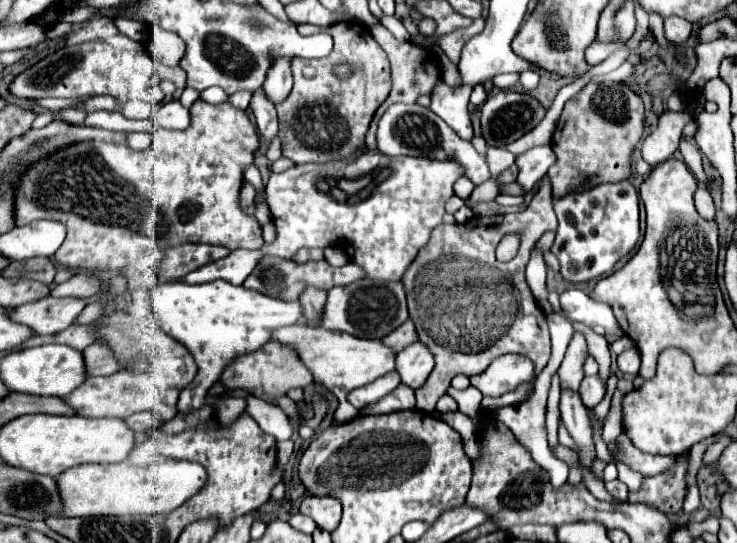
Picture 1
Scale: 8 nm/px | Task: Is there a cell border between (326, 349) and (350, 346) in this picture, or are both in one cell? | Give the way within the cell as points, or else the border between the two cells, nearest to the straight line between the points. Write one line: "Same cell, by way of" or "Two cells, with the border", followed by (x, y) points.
Same cell, by way of (337, 345)

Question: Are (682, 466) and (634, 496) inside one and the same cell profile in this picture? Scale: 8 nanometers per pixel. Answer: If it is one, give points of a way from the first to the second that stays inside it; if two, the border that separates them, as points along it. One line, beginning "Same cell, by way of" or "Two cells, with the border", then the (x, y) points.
Same cell, by way of (669, 492)

